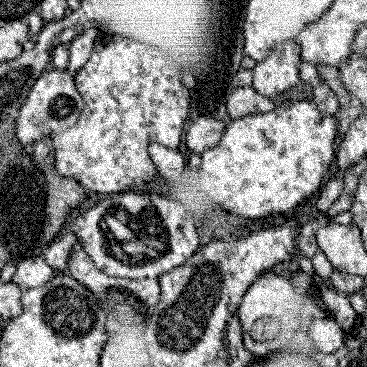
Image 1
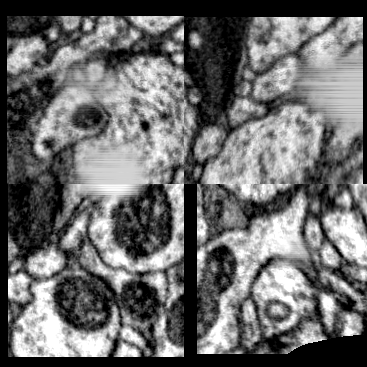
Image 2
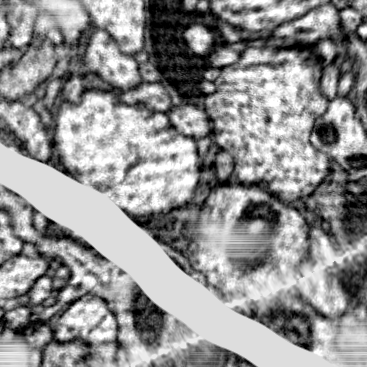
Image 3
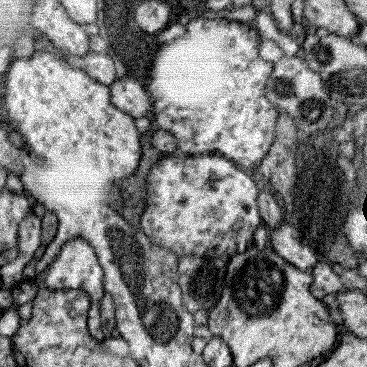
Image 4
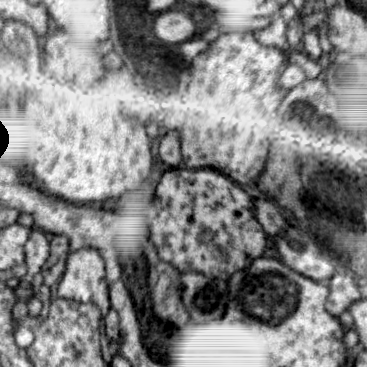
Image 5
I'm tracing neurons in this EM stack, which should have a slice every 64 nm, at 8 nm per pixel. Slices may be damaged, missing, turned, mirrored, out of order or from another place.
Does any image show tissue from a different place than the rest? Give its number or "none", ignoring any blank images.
none

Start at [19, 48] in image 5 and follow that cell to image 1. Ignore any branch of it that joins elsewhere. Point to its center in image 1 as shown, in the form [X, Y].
[363, 39]

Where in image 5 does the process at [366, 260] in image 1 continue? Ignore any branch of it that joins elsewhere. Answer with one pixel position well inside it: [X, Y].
[2, 252]

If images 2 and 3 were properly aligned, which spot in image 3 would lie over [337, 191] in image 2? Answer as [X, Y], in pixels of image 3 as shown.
[34, 248]

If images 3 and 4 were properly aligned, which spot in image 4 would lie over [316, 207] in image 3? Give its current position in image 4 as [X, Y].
[271, 177]

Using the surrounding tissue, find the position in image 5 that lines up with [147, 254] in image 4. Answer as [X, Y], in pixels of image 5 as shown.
[157, 267]

